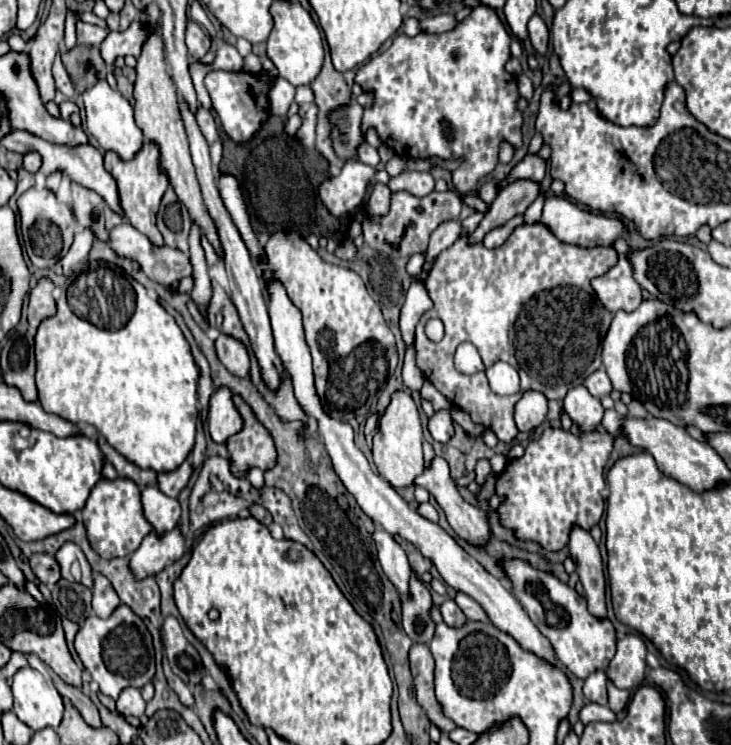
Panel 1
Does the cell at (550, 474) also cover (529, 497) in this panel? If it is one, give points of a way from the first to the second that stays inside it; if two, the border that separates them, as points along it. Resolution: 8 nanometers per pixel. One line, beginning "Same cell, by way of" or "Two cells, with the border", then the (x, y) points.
Same cell, by way of (538, 484)

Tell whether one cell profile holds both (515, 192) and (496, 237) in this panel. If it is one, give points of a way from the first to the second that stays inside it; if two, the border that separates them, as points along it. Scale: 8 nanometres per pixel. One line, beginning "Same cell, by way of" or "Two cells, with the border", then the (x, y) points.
Two cells, with the border (482, 243), (490, 231), (497, 227), (503, 227), (516, 215), (523, 214)

